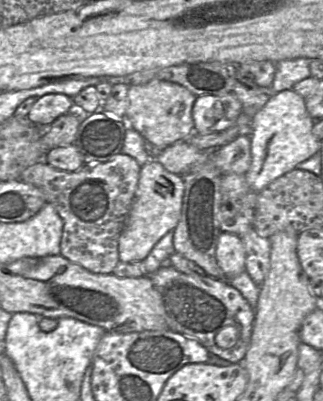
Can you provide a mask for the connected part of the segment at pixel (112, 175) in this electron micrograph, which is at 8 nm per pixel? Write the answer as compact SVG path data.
M119 153L105 163L84 164L75 172L53 168L45 162L36 163L25 169L19 180L41 190L47 203L52 204L63 221L60 255L92 273L111 274L118 265L118 240L135 197L141 167L137 161Z

